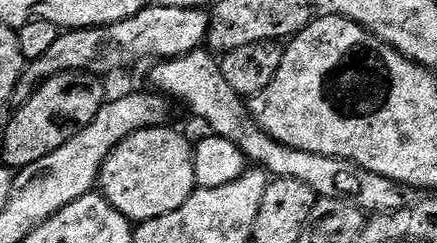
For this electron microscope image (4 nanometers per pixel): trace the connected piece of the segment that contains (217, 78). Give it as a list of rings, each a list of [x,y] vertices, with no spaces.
[[[200,47],[191,54],[183,54],[174,60],[156,61],[152,67],[149,80],[154,85],[150,85],[166,98],[182,100],[199,119],[205,120],[209,127],[206,129],[212,135],[227,138],[227,142],[235,142],[250,165],[264,168],[279,180],[295,178],[295,182],[307,182],[307,186],[311,186],[318,197],[349,200],[366,214],[382,216],[406,207],[406,189],[391,178],[363,170],[363,166],[350,160],[331,158],[327,154],[311,154],[311,150],[295,150],[271,138],[271,134],[267,134],[267,130],[263,130],[254,118],[246,97],[231,90],[227,78],[223,78],[220,59],[212,51]]]

